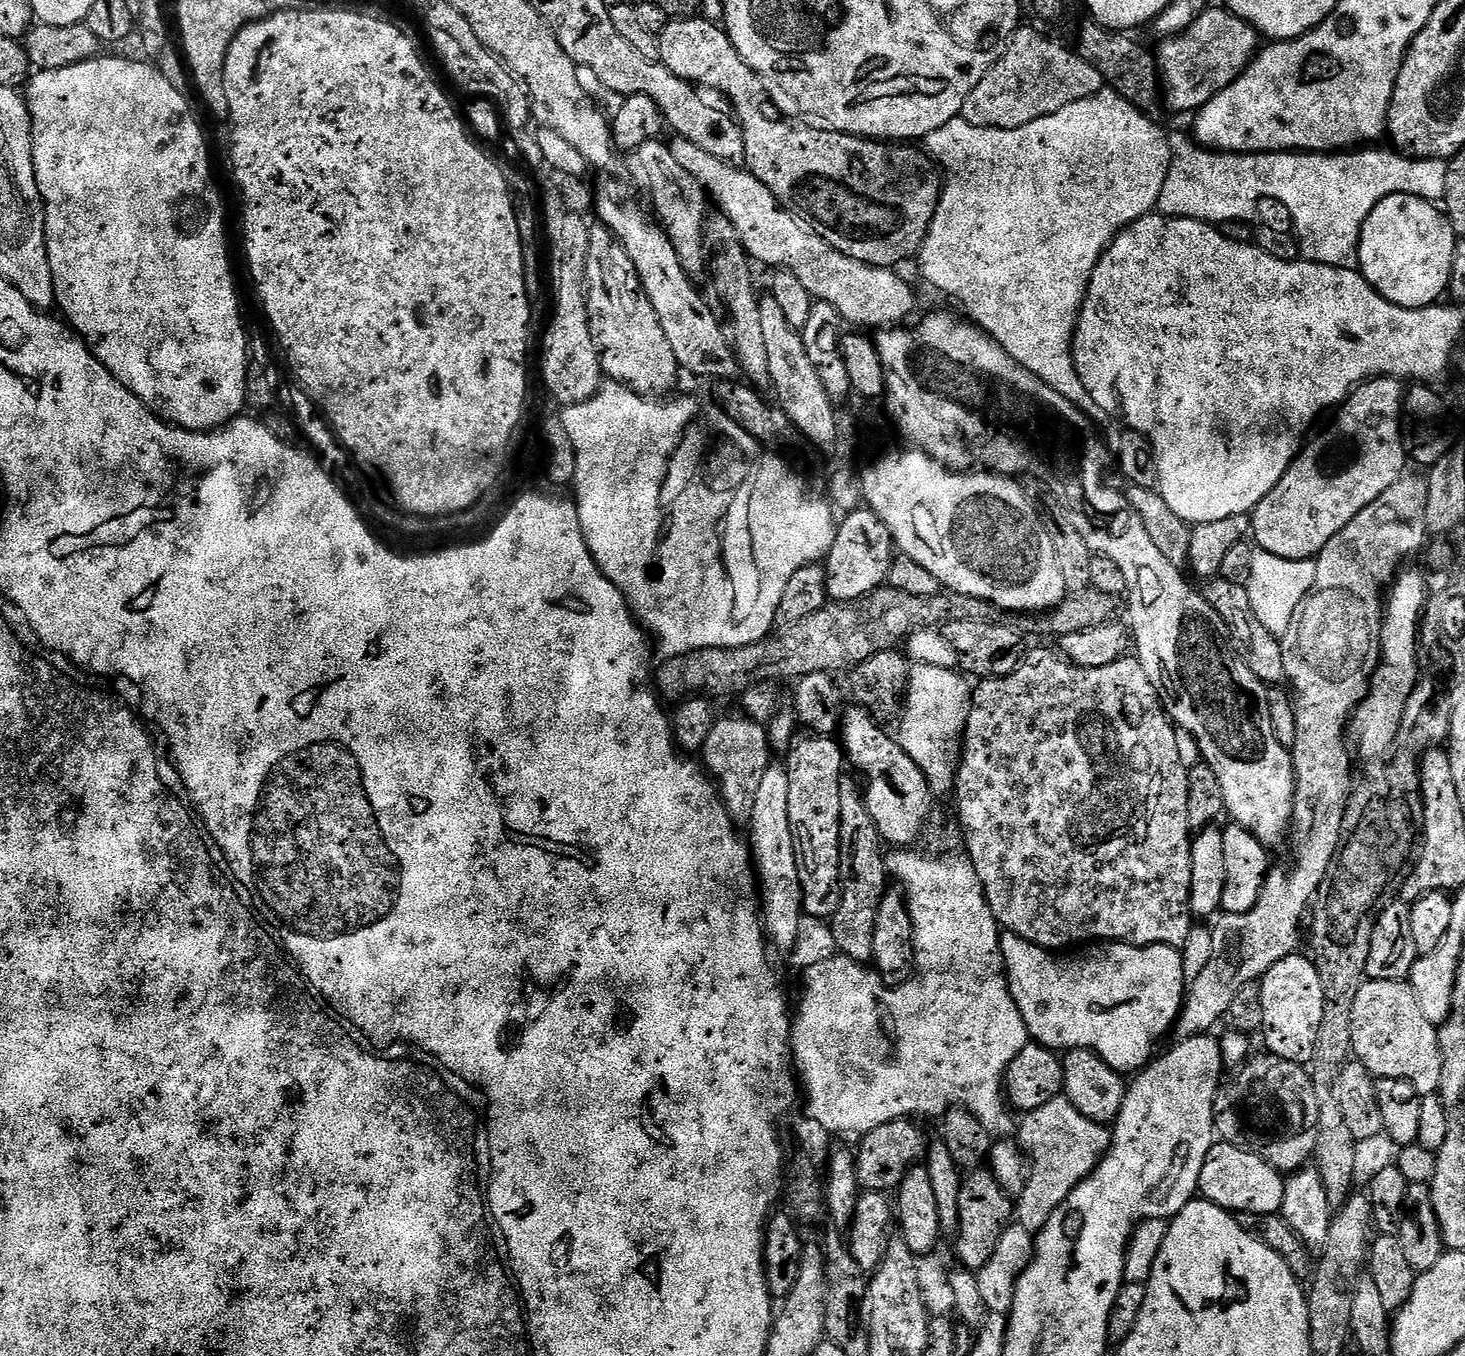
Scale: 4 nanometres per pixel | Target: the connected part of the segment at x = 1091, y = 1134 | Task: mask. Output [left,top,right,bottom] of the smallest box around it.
[1014,1094,1112,1234]

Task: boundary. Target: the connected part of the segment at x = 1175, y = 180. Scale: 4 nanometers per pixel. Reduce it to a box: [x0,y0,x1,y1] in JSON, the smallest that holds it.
[1155,135,1448,268]

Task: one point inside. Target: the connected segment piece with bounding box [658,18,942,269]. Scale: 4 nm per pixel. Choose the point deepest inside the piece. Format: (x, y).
(874, 201)

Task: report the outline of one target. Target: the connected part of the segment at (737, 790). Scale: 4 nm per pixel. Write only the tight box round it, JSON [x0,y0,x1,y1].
[702,714,770,825]

